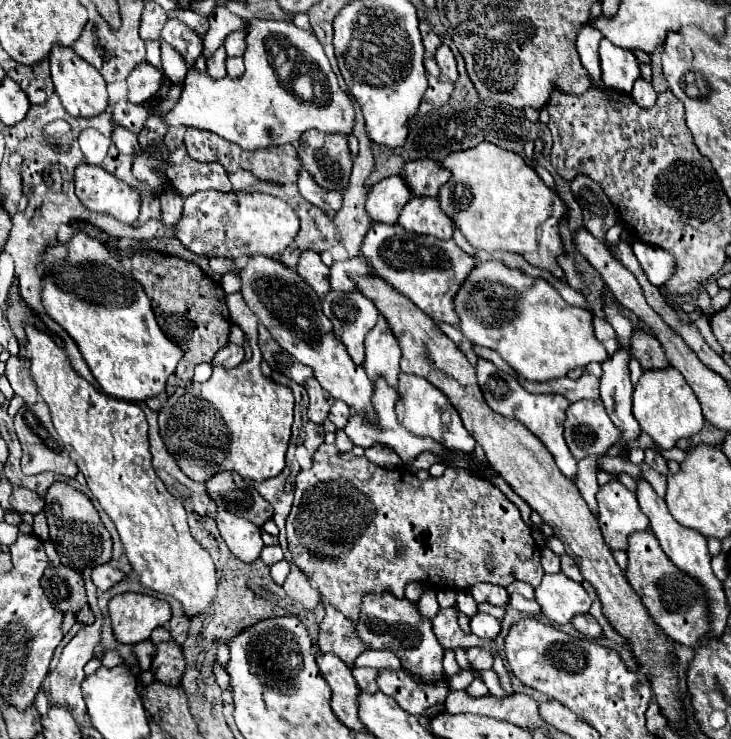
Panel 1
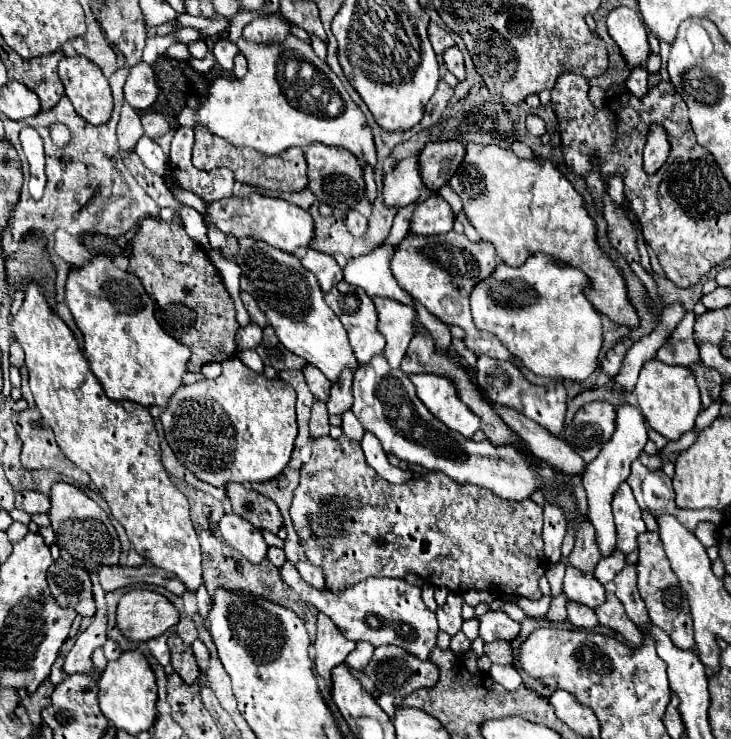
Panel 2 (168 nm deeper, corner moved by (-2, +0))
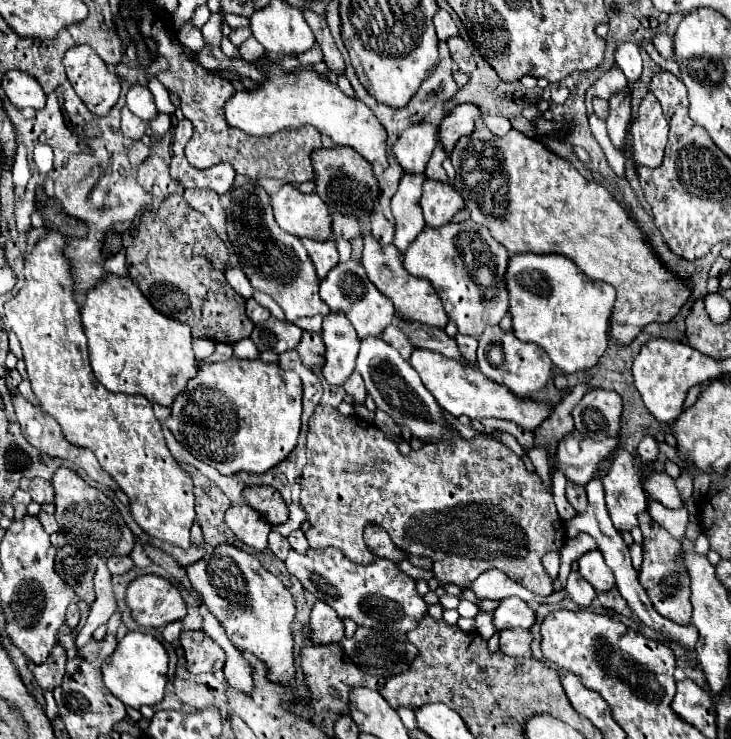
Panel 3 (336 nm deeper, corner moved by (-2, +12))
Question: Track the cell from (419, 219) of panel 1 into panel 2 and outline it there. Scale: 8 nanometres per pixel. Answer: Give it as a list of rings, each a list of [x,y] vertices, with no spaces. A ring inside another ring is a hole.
[[[435,194],[415,206],[409,226],[411,232],[419,236],[435,236],[453,230],[453,222],[455,216],[451,206],[439,194]]]

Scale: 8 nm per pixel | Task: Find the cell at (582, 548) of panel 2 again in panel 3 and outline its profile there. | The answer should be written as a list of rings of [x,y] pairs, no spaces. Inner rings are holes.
[[[567,484],[567,500],[571,502],[571,506],[577,512],[585,512],[585,508],[587,508],[587,492],[585,492],[585,486]]]

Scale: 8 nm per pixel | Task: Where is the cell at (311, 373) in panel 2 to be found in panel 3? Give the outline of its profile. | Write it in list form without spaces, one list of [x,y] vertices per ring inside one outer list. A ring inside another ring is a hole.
[[[303,332],[303,338],[297,346],[297,354],[301,358],[301,362],[307,368],[321,368],[323,366],[323,340],[321,336],[313,336],[313,332]]]

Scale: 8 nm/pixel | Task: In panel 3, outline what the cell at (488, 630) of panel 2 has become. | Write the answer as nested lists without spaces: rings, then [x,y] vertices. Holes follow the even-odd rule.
[[[505,598],[493,612],[493,624],[497,630],[523,628],[529,630],[535,624],[535,610],[531,610],[521,598]]]

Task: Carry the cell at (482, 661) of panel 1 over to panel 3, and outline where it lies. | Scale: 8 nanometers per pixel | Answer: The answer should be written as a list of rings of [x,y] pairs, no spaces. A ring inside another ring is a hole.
[[[503,630],[501,650],[507,656],[531,656],[533,634],[529,630]]]

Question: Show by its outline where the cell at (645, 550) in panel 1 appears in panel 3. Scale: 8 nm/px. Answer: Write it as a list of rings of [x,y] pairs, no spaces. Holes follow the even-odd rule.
[[[641,512],[639,526],[643,530],[643,564],[639,568],[639,582],[645,588],[647,596],[653,602],[657,612],[677,624],[689,624],[691,620],[691,590],[689,590],[689,574],[683,564],[683,548],[681,542],[671,538],[671,534],[657,524],[649,512]]]

